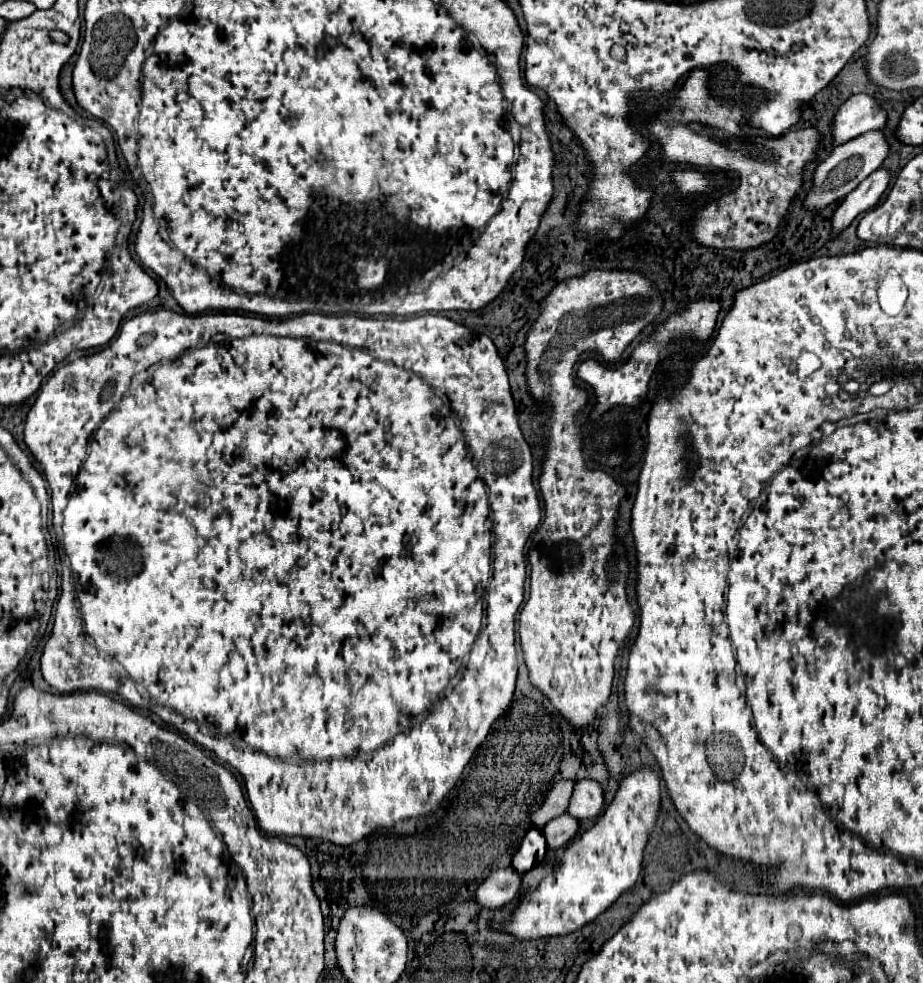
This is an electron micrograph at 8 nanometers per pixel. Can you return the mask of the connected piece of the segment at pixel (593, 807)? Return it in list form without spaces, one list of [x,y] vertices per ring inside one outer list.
[[[582,779],[582,781],[576,781],[574,795],[566,811],[578,821],[596,819],[596,815],[602,811],[602,803],[604,803],[602,787],[592,779]]]

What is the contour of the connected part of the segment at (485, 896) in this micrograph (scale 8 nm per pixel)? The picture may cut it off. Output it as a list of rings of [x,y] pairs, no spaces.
[[[496,869],[492,871],[474,891],[474,903],[486,909],[500,909],[510,903],[520,889],[520,875],[512,869]]]

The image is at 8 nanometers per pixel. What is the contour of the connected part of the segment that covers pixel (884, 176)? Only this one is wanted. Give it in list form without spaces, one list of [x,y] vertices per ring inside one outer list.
[[[878,169],[868,179],[864,179],[834,211],[832,215],[832,233],[830,239],[836,239],[860,213],[870,211],[882,197],[888,187],[890,173],[886,169]]]

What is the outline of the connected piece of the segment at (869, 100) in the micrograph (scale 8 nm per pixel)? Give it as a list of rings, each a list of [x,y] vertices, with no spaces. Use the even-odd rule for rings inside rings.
[[[852,95],[844,101],[832,119],[832,143],[842,145],[866,131],[882,129],[886,111],[870,95]]]

